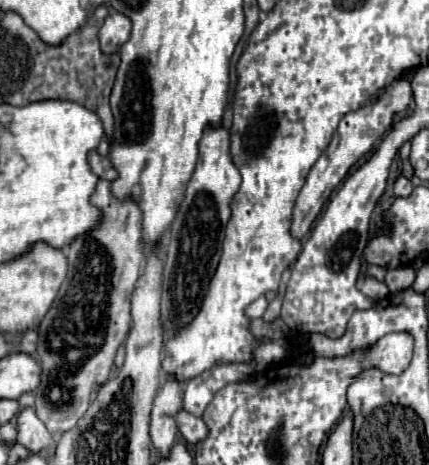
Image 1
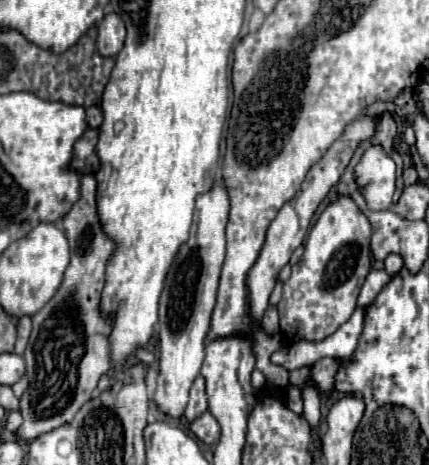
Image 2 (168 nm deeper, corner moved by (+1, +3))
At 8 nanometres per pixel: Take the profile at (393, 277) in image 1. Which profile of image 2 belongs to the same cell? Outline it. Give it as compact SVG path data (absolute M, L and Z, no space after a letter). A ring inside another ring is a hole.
M390 254L390 256L386 256L384 264L386 264L386 272L388 272L388 276L396 276L396 274L402 270L404 260L402 260L402 256L398 256L398 254Z

